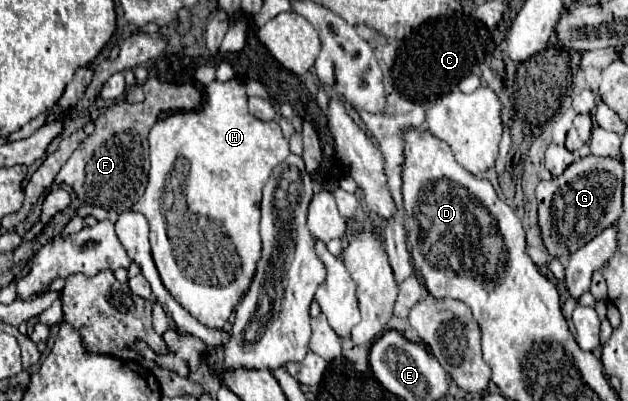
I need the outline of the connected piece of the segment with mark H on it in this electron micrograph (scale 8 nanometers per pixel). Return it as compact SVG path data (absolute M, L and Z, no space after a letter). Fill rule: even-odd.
M230 80L230 82L212 82L206 86L206 102L204 106L200 106L198 110L188 110L188 112L176 112L164 120L158 120L154 124L154 128L148 134L148 154L150 154L150 174L148 174L148 184L146 184L146 192L144 196L140 196L140 200L132 206L134 212L140 212L148 218L150 222L150 244L152 244L152 256L156 260L156 268L160 272L160 278L166 286L166 290L176 298L176 302L188 310L200 324L204 324L208 328L223 329L224 324L228 322L232 310L236 308L236 304L240 302L240 298L246 294L248 286L252 284L252 278L256 274L256 262L260 260L260 250L262 250L262 240L260 240L260 200L262 200L262 188L268 182L272 170L284 162L284 158L290 154L288 150L288 140L284 138L278 122L260 122L258 118L254 118L248 112L246 106L246 90L244 84L238 80Z

